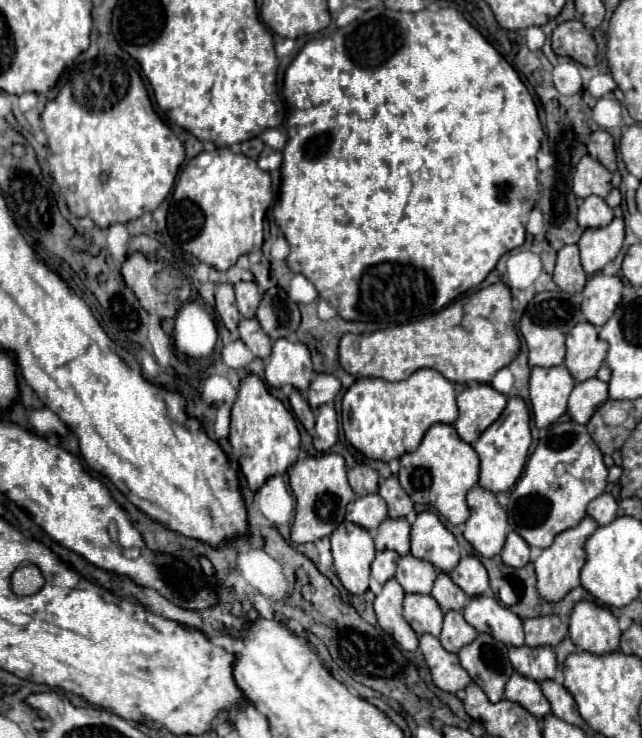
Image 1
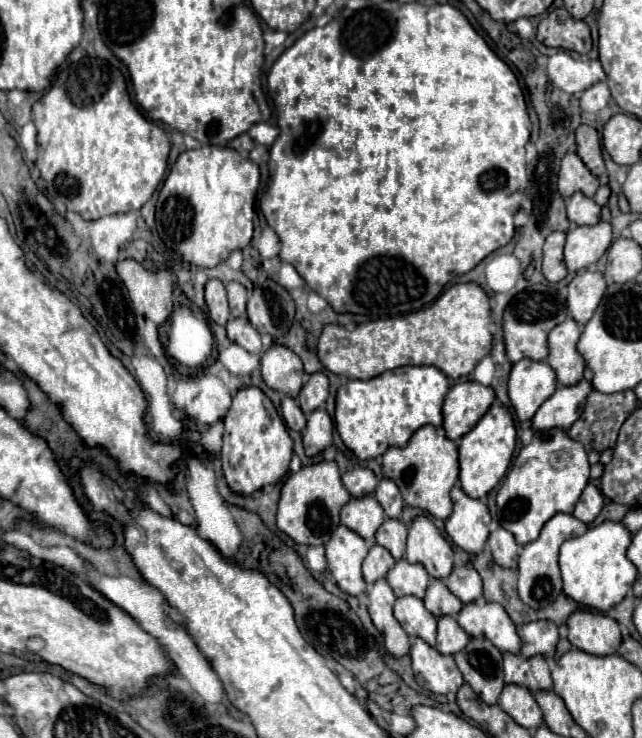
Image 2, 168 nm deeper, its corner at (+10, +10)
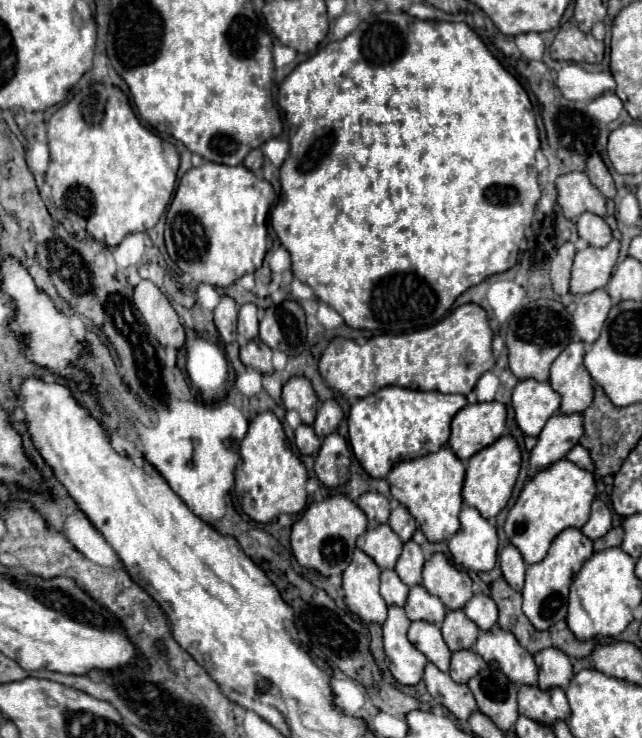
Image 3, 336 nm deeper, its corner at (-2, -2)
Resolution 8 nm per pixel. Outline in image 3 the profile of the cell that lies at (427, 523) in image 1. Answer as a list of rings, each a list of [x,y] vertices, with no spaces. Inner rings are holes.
[[[434,554],[424,564],[424,582],[422,586],[438,596],[446,610],[464,608],[464,604],[474,596],[472,580],[460,568],[456,568],[444,554]]]

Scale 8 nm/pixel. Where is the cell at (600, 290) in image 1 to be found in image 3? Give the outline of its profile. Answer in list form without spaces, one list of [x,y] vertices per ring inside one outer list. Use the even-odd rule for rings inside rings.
[[[594,290],[578,298],[574,312],[574,328],[584,344],[596,342],[596,336],[600,336],[600,328],[604,326],[610,308],[612,300],[606,290]]]

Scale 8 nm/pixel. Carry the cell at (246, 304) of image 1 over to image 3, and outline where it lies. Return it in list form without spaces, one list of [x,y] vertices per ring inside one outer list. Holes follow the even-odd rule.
[[[244,304],[240,306],[238,314],[238,334],[244,340],[256,340],[258,338],[258,308],[254,304]]]

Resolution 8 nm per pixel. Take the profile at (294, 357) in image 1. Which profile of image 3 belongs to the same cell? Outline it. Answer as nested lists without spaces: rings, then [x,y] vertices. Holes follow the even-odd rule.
[[[302,376],[290,378],[282,390],[282,402],[284,402],[286,410],[296,410],[300,414],[302,422],[312,426],[312,420],[316,418],[318,398],[316,398],[316,392],[314,392],[310,380],[306,380]]]

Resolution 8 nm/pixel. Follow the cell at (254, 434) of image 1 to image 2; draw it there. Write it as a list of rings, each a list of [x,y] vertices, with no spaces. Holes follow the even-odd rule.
[[[240,388],[232,398],[232,406],[224,416],[224,446],[220,458],[228,486],[242,496],[252,494],[266,484],[278,482],[288,472],[292,438],[274,404],[260,388]]]

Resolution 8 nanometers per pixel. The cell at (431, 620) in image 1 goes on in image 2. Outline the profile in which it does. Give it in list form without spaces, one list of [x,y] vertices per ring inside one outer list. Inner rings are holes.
[[[402,596],[394,604],[394,616],[410,636],[420,636],[430,646],[436,644],[436,616],[424,608],[416,596]]]

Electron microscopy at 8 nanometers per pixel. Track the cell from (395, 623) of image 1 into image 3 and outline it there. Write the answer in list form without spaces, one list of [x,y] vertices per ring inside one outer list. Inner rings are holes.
[[[390,606],[388,618],[384,622],[384,652],[386,652],[386,664],[392,676],[400,684],[418,684],[424,674],[426,656],[422,652],[416,652],[416,648],[410,644],[406,632],[408,632],[408,616],[404,614],[404,608]]]

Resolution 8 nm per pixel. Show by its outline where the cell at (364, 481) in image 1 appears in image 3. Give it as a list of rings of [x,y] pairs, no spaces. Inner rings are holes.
[[[366,492],[358,500],[360,510],[368,516],[368,528],[378,528],[380,524],[388,522],[390,516],[390,502],[378,492]]]

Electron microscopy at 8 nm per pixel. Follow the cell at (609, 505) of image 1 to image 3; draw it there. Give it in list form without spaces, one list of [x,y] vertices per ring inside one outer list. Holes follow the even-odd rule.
[[[602,500],[592,502],[592,514],[590,520],[580,530],[586,538],[598,540],[600,536],[606,536],[606,532],[612,528],[612,512]]]

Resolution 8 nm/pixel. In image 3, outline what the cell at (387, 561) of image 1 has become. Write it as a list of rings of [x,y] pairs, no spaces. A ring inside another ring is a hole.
[[[382,570],[382,578],[380,578],[380,594],[384,598],[384,602],[388,606],[396,604],[396,606],[404,606],[404,600],[408,598],[408,586],[398,578],[398,574],[394,570]]]

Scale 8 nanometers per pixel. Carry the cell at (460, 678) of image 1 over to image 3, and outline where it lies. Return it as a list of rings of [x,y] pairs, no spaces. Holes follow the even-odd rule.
[[[432,662],[426,664],[424,682],[430,696],[446,706],[458,720],[468,720],[470,714],[476,710],[476,700],[466,684],[456,684],[450,674],[440,672]]]

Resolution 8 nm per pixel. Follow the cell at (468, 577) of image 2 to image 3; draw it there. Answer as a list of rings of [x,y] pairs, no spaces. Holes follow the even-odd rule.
[[[476,594],[472,596],[472,600],[464,606],[464,614],[482,630],[488,632],[496,626],[498,620],[498,608],[494,604],[494,600],[486,594]]]

